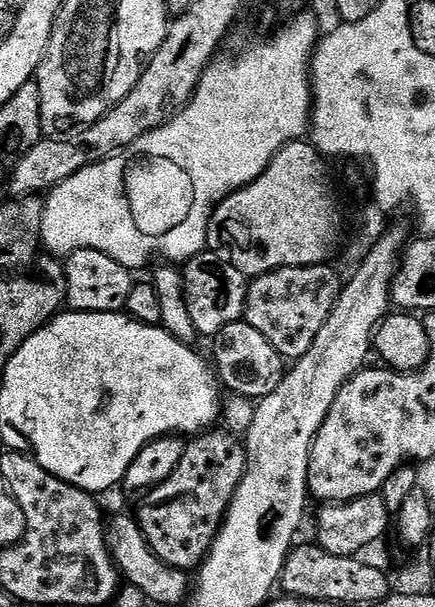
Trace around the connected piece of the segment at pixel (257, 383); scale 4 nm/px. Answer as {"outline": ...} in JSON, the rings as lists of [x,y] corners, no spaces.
{"outline":[[[243,320],[235,324],[227,324],[227,328],[223,328],[223,332],[219,332],[212,342],[214,362],[212,365],[215,367],[216,377],[226,391],[229,389],[230,395],[260,400],[271,396],[271,392],[275,392],[281,381],[285,379],[286,359],[282,358],[281,353],[270,344],[267,336],[260,334],[256,328],[251,328],[251,324]]]}

